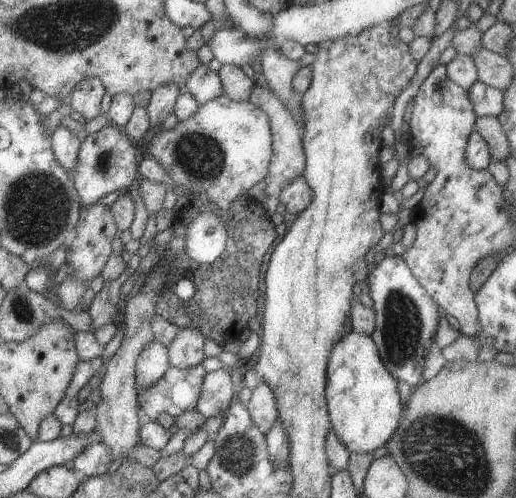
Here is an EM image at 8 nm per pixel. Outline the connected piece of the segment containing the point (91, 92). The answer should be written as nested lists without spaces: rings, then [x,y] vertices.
[[[94,76],[81,79],[69,93],[71,108],[82,115],[84,122],[101,115],[100,101],[105,89],[101,79]]]

